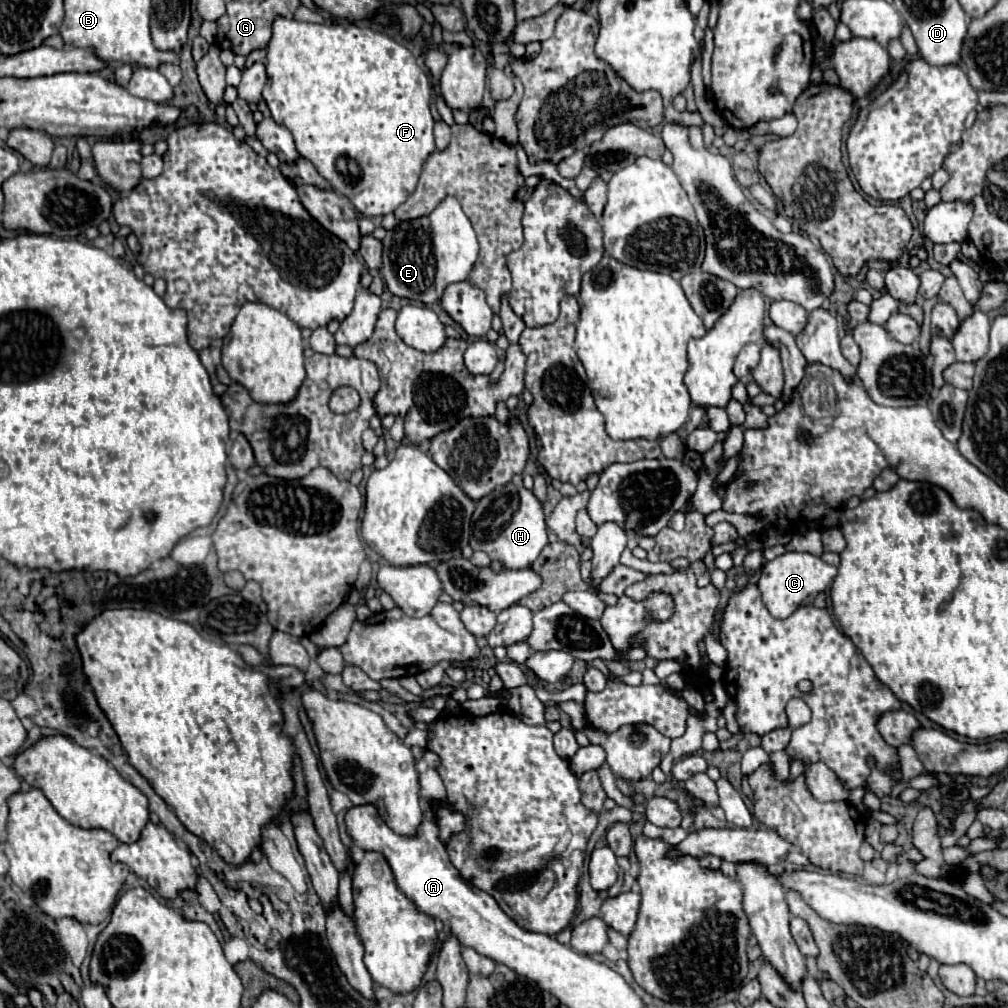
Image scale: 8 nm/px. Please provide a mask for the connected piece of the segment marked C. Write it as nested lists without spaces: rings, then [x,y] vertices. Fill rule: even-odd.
[[[789,551],[789,553],[783,553],[781,557],[775,557],[761,569],[761,577],[759,577],[757,585],[759,585],[763,603],[769,609],[769,613],[775,619],[787,619],[799,607],[811,605],[813,599],[817,597],[817,593],[829,589],[835,575],[837,575],[837,567],[823,563],[819,557],[815,557],[811,553]]]

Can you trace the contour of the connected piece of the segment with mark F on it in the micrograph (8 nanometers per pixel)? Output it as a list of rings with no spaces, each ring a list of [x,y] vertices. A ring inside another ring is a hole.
[[[275,17],[273,37],[267,45],[267,77],[269,79],[267,79],[267,85],[263,89],[263,99],[267,101],[271,117],[275,119],[275,123],[285,125],[293,133],[299,155],[303,155],[305,159],[311,159],[311,163],[315,163],[315,169],[319,171],[319,175],[323,175],[331,183],[333,191],[339,191],[339,195],[347,197],[349,203],[359,213],[363,213],[365,217],[393,213],[401,203],[407,201],[407,197],[417,187],[417,181],[419,181],[421,167],[423,167],[425,159],[435,151],[433,117],[431,117],[431,111],[429,111],[429,97],[431,97],[429,77],[417,65],[415,55],[407,47],[403,47],[401,43],[397,43],[395,39],[391,39],[389,35],[385,35],[381,31],[375,31],[375,29],[363,27],[363,25],[355,25],[355,23],[317,25],[317,23],[301,23],[301,21],[295,21],[295,19]]]

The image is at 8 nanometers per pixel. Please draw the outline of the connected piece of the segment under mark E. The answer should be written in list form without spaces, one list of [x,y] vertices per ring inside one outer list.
[[[447,197],[429,217],[397,223],[387,231],[383,239],[381,275],[393,295],[433,305],[441,299],[447,285],[469,277],[477,253],[479,243],[467,215],[455,197]]]

